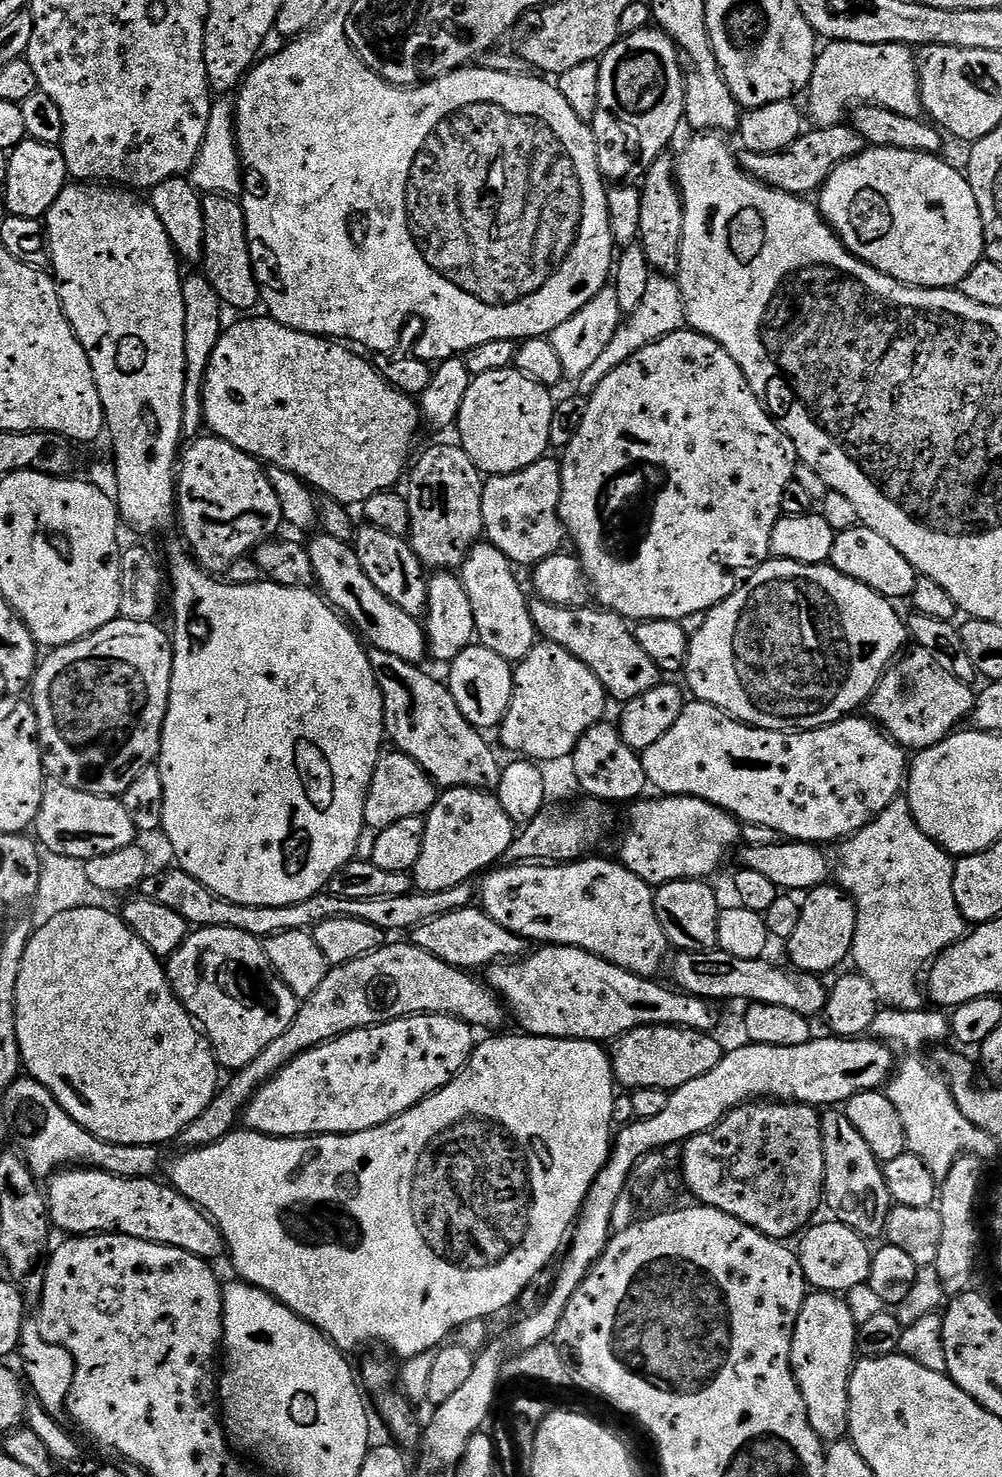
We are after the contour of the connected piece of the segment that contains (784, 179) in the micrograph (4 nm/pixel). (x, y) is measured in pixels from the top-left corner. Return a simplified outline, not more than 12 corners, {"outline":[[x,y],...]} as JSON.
{"outline":[[844,122],[816,126],[784,152],[741,151],[740,169],[786,194],[819,193],[863,152]]}

